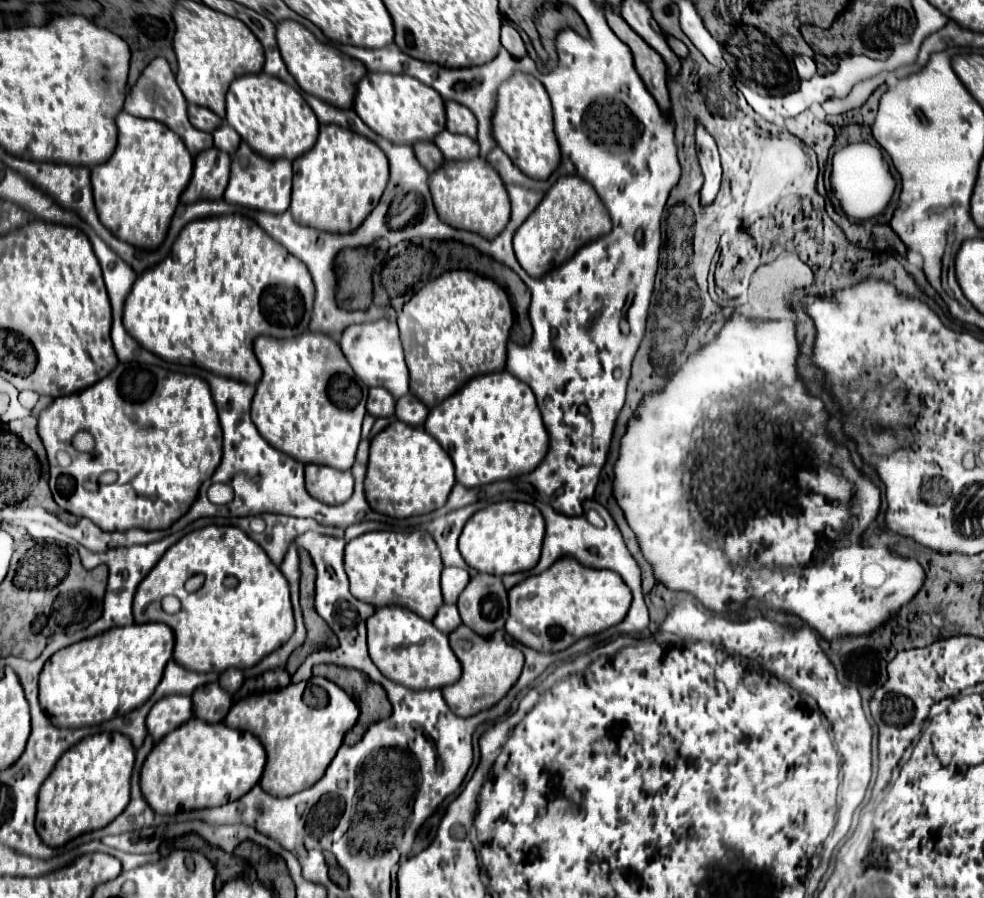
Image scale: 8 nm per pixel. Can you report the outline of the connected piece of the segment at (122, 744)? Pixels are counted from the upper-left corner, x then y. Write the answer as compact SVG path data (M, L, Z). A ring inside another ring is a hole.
M98 733L84 737L68 749L52 775L44 781L38 799L36 829L50 847L60 847L70 839L106 827L124 811L130 801L130 779L134 769L132 741L122 733Z

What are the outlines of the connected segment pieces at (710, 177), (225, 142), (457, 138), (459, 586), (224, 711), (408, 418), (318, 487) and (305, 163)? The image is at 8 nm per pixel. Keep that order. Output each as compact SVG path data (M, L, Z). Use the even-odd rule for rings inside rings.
M704 127L696 129L696 147L698 147L700 167L704 173L700 203L702 203L702 207L708 207L708 205L712 205L712 201L716 199L718 189L720 189L720 177L722 177L720 155L716 149L716 141L708 135L708 131Z
M226 123L220 125L212 135L214 135L214 145L220 147L220 151L228 151L230 155L240 145L240 135Z
M446 129L434 137L434 143L444 153L444 159L450 159L450 161L466 161L466 159L478 157L478 151L480 151L478 143L468 135L450 133Z
M444 567L442 571L442 595L446 603L456 603L456 595L464 591L464 583L468 583L470 575L460 567Z
M208 683L192 693L192 703L196 717L208 723L220 723L230 711L232 697L218 683Z
M404 395L396 401L396 417L408 425L420 427L424 423L428 415L428 409L424 407L424 403L420 403L420 399L416 399L414 395Z
M306 465L306 489L308 493L326 503L340 505L352 495L354 477L350 471L338 471L324 465Z
M322 125L316 145L294 159L290 213L300 225L332 233L354 231L376 207L388 183L384 151L364 135L338 125Z

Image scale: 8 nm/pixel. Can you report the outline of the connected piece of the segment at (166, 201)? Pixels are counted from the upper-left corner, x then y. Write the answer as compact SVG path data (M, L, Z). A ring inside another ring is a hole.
M122 111L116 117L116 127L118 127L118 145L114 155L106 163L96 165L92 169L92 193L96 199L96 211L104 227L108 227L118 239L124 239L134 247L156 249L166 237L180 193L184 191L192 175L192 155L184 147L184 141L174 131L164 127L164 123L160 121L138 119Z

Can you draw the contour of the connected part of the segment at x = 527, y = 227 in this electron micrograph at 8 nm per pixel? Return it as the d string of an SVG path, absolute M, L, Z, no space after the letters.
M566 175L560 177L544 195L540 205L528 215L528 219L514 233L514 253L524 271L532 277L540 277L562 263L566 263L580 247L612 229L610 215L588 181Z

